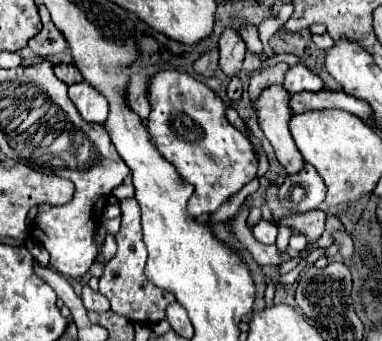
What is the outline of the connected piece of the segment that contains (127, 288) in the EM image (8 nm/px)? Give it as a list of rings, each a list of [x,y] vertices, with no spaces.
[[[136,199],[122,201],[122,227],[116,233],[116,255],[104,267],[100,277],[100,293],[108,297],[112,311],[120,317],[126,317],[132,323],[154,325],[164,319],[166,307],[174,301],[174,297],[164,297],[164,291],[150,285],[142,275],[142,263],[146,263],[146,247],[142,243],[142,225],[140,225],[140,209]]]

